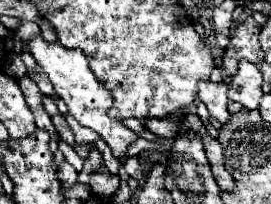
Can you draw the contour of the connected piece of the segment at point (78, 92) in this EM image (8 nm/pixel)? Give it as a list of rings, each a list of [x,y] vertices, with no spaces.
[[[41,35],[29,41],[29,53],[53,83],[55,93],[67,103],[71,117],[77,119],[79,125],[97,131],[103,137],[103,141],[111,147],[115,159],[121,159],[127,147],[137,139],[137,133],[133,133],[121,121],[111,119],[107,115],[107,109],[113,103],[113,99],[105,95],[105,89],[101,89],[101,83],[93,77],[93,71],[89,69],[85,55],[79,49],[65,49],[59,41],[45,41]]]

